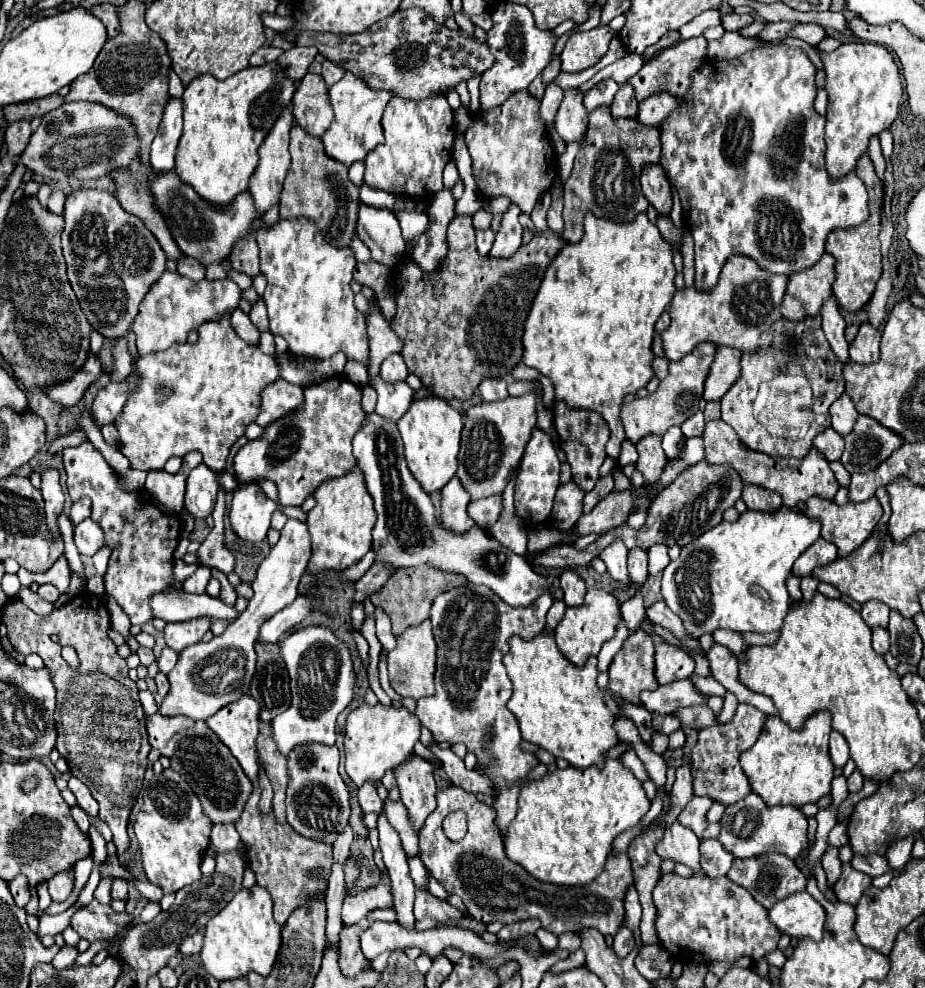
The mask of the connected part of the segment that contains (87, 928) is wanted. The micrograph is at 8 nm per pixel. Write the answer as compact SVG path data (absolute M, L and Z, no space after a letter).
M92 902L90 906L78 910L72 920L72 928L78 932L80 938L88 942L96 940L116 940L122 928L136 924L138 918L132 914L118 914L108 904Z

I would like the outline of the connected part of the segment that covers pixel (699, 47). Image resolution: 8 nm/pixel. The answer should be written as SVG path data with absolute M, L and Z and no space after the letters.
M696 36L696 38L688 38L688 40L680 40L678 44L664 48L662 52L658 52L654 58L650 58L638 74L634 74L632 78L628 78L628 84L634 88L636 100L646 100L654 94L660 92L670 92L674 96L684 96L686 88L690 86L690 72L694 72L694 68L698 68L698 64L702 64L702 60L706 58L706 38L704 36Z

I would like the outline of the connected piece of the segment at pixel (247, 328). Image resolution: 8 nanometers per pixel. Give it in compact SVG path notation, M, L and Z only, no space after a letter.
M238 308L238 310L234 310L234 312L232 312L230 322L232 322L234 332L236 332L244 342L248 342L248 344L258 344L260 332L258 332L258 328L250 322L248 314L244 314L244 312Z

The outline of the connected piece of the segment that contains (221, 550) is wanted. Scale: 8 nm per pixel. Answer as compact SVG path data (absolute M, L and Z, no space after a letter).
M220 488L218 492L218 500L216 500L216 508L212 512L214 518L214 528L208 534L208 538L202 542L202 546L198 548L196 556L198 556L198 564L206 566L206 568L216 568L224 574L234 570L234 554L224 546L224 498L226 492Z

